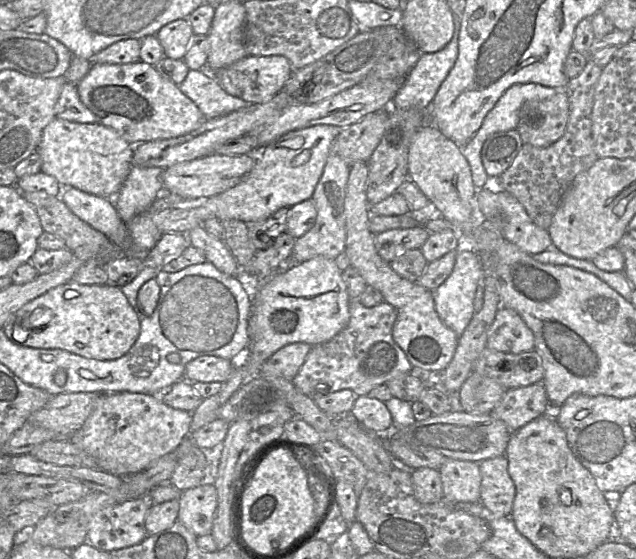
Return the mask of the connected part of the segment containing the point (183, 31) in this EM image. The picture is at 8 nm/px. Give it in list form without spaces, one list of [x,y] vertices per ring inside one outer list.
[[[178,19],[163,26],[155,35],[166,57],[183,60],[194,36],[187,19]]]

